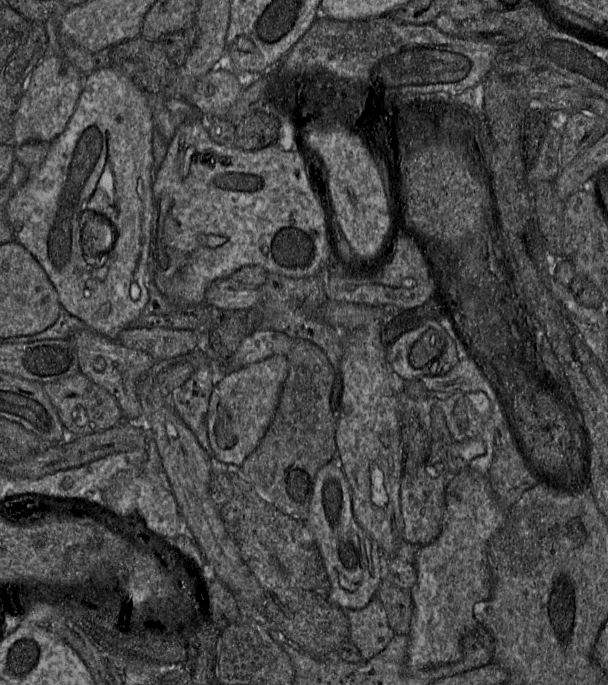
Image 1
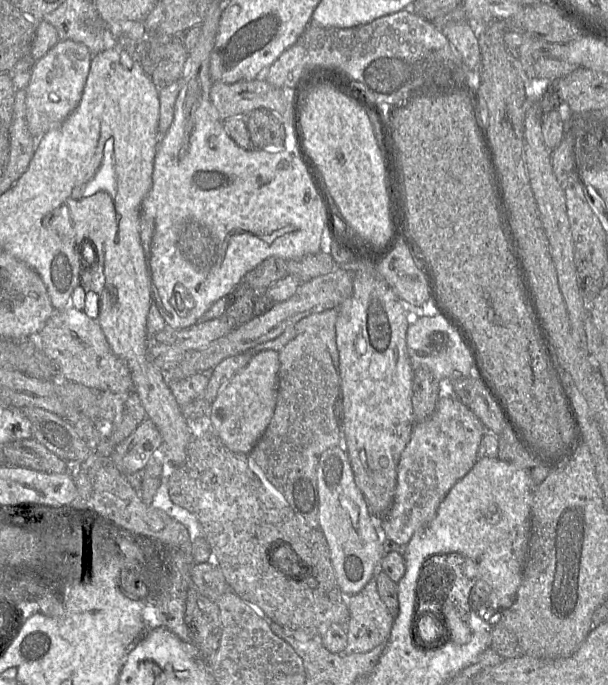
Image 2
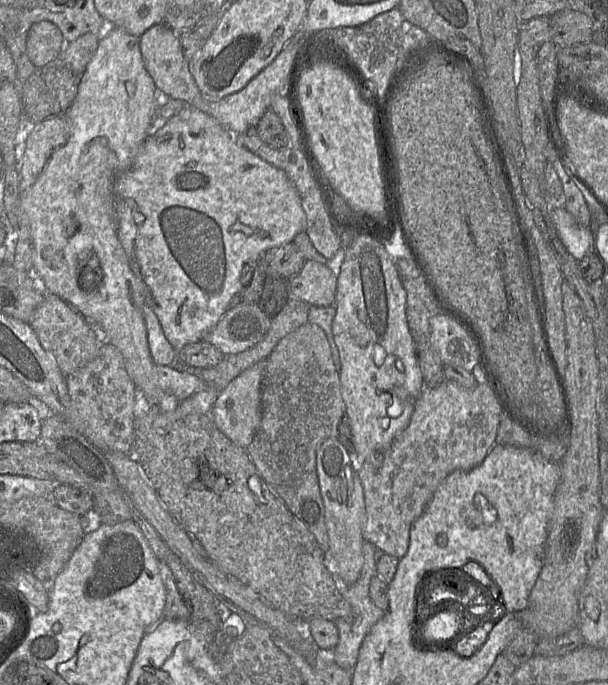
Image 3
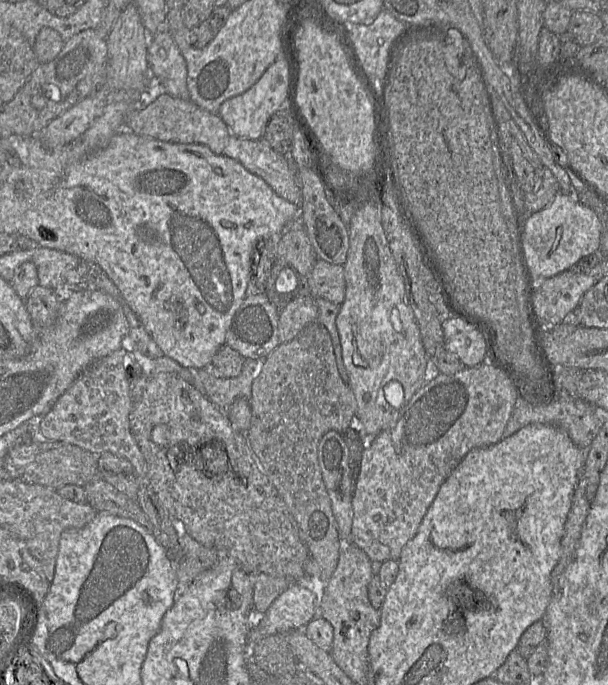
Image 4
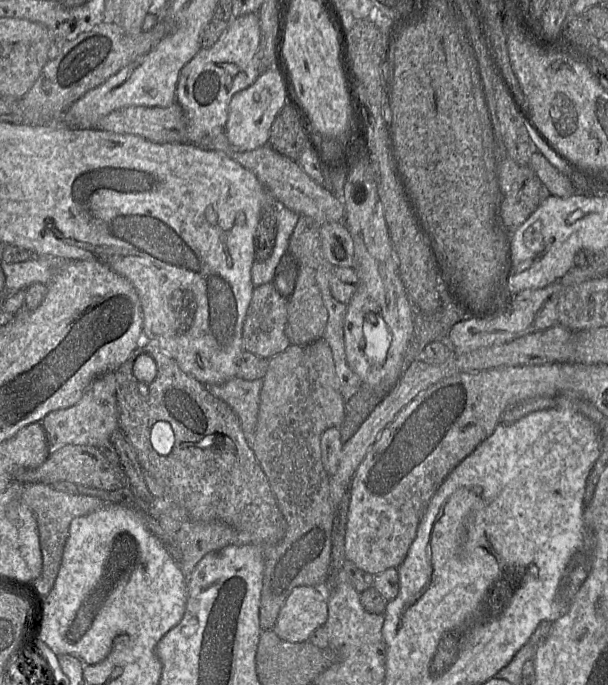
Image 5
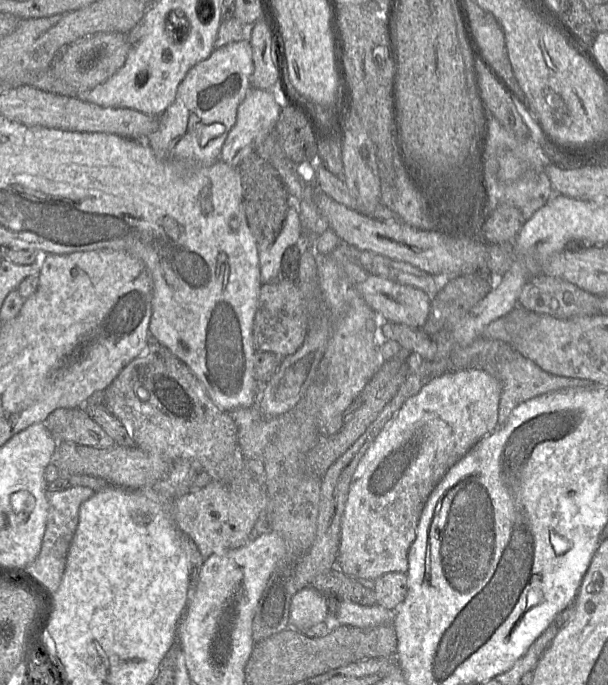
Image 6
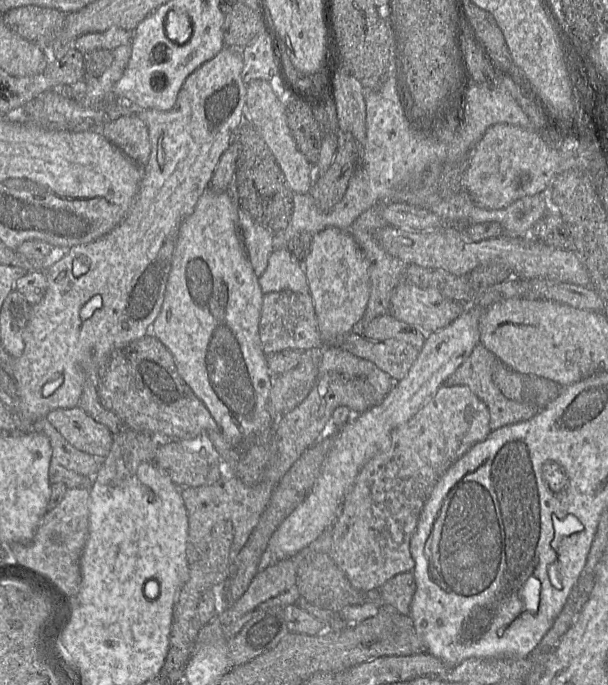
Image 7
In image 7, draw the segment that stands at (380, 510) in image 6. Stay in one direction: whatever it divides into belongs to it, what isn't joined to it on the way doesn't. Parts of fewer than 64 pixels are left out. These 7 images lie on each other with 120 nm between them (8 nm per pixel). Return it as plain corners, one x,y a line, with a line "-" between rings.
442,385
435,396
424,405
409,421
399,426
392,432
391,445
380,454
368,461
359,472
352,488
347,494
339,515
332,527
330,528
332,536
332,546
329,556
337,565
337,567
345,574
351,585
366,593
372,589
380,589
380,587
389,579
404,572
412,572
415,562
410,552
411,537
417,526
421,510
430,496
434,486
441,476
451,467
458,459
460,459
469,449
480,443
491,433
490,415
487,406
466,386
447,387

